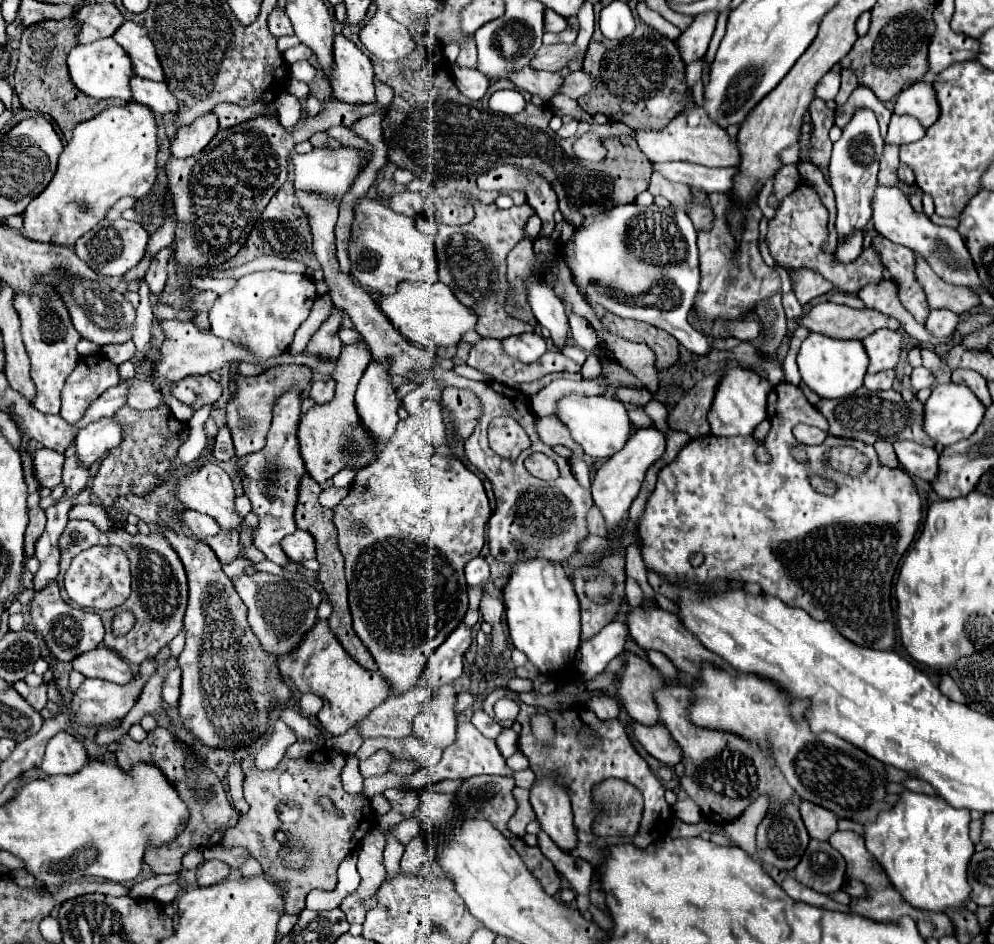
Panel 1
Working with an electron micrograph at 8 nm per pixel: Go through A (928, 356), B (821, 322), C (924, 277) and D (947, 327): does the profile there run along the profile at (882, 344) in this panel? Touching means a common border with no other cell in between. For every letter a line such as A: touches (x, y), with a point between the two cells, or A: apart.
A: apart
B: touches (880, 329)
C: apart
D: apart

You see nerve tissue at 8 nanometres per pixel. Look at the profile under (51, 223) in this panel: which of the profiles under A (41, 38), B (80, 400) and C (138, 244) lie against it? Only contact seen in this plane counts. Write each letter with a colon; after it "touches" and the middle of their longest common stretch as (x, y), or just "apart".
A: touches (93, 117)
B: apart
C: touches (88, 231)

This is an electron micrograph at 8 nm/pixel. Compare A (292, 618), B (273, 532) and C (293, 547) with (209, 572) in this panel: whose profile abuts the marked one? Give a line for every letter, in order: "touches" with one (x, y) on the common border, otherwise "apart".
A: touches (249, 623)
B: apart
C: apart

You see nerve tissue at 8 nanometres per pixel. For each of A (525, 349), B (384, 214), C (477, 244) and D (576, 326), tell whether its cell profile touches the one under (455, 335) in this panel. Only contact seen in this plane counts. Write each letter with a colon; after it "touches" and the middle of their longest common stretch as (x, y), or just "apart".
A: apart
B: touches (409, 282)
C: touches (461, 301)
D: apart

